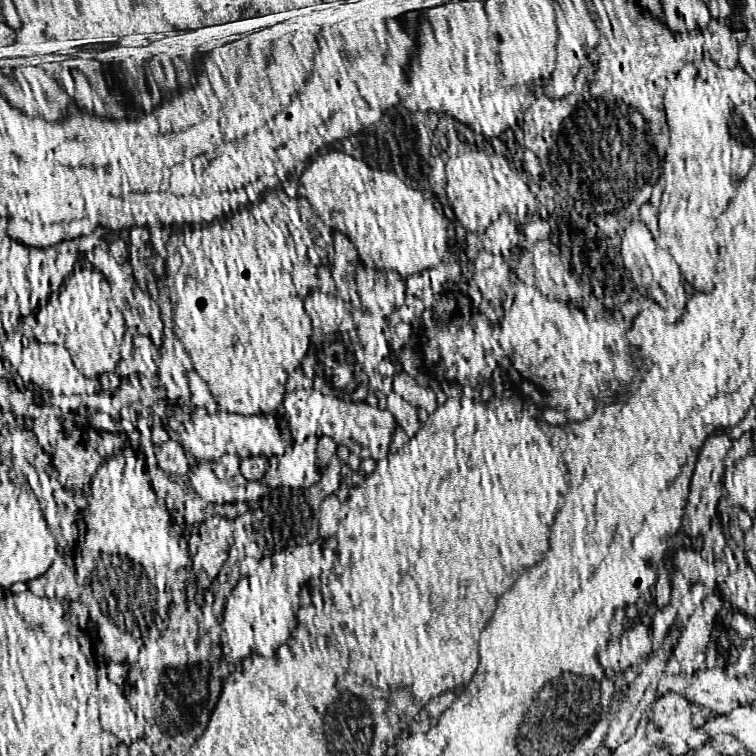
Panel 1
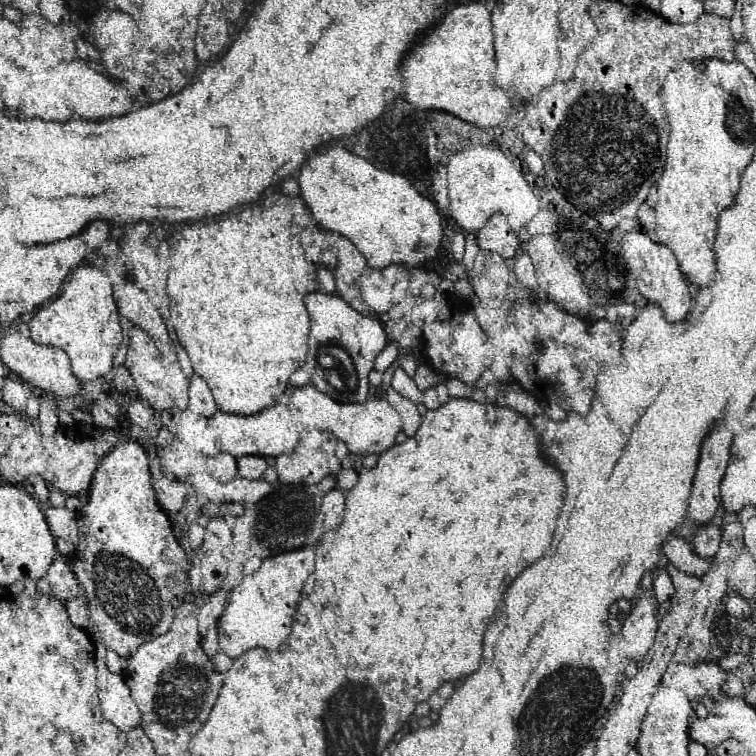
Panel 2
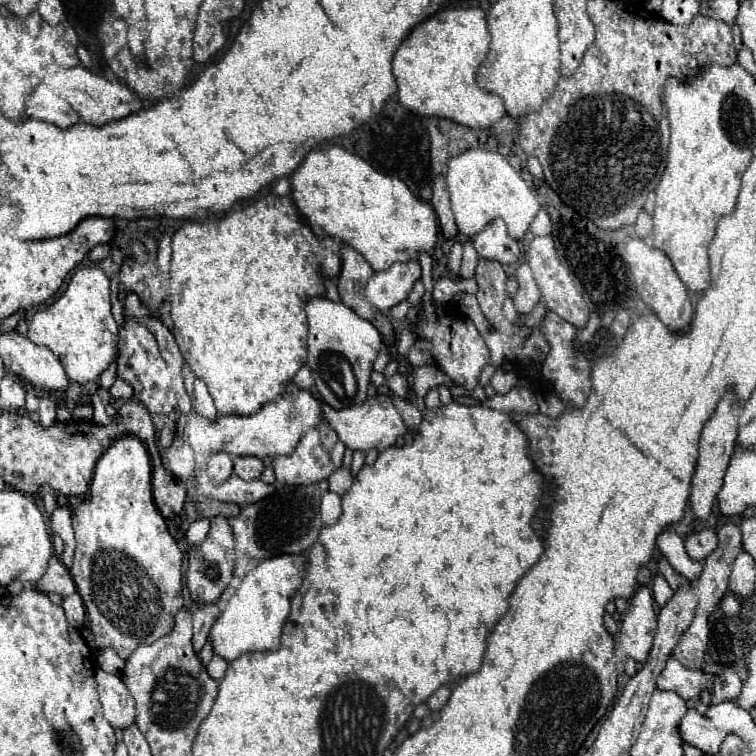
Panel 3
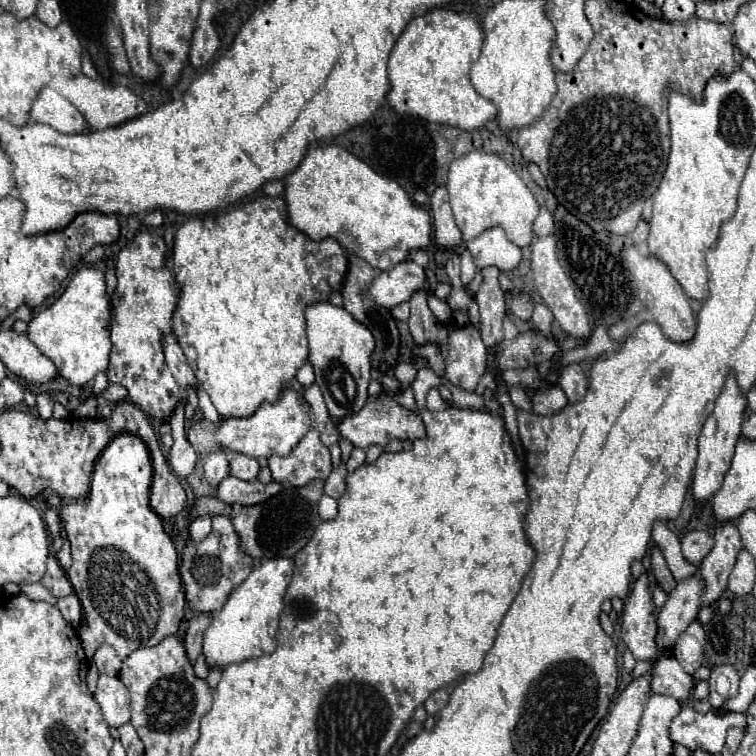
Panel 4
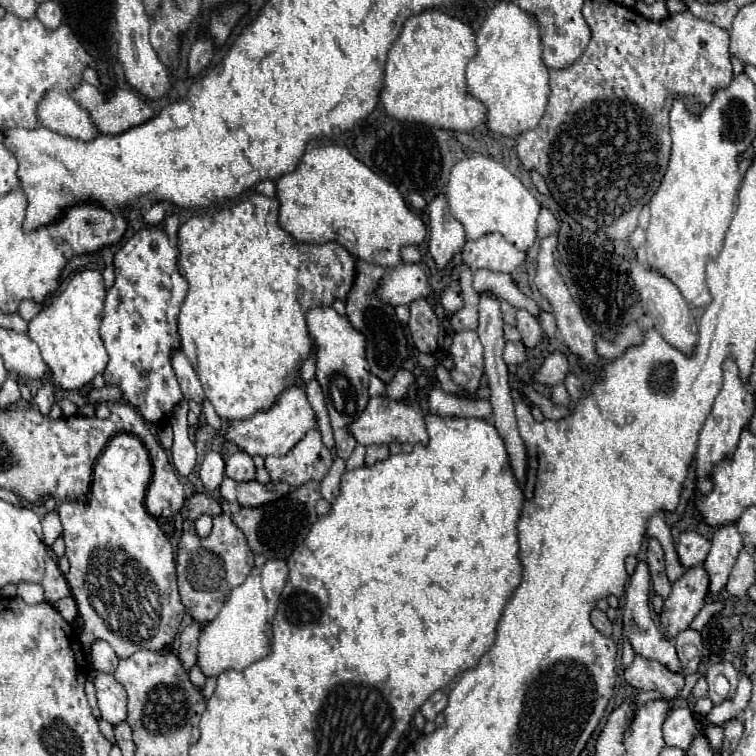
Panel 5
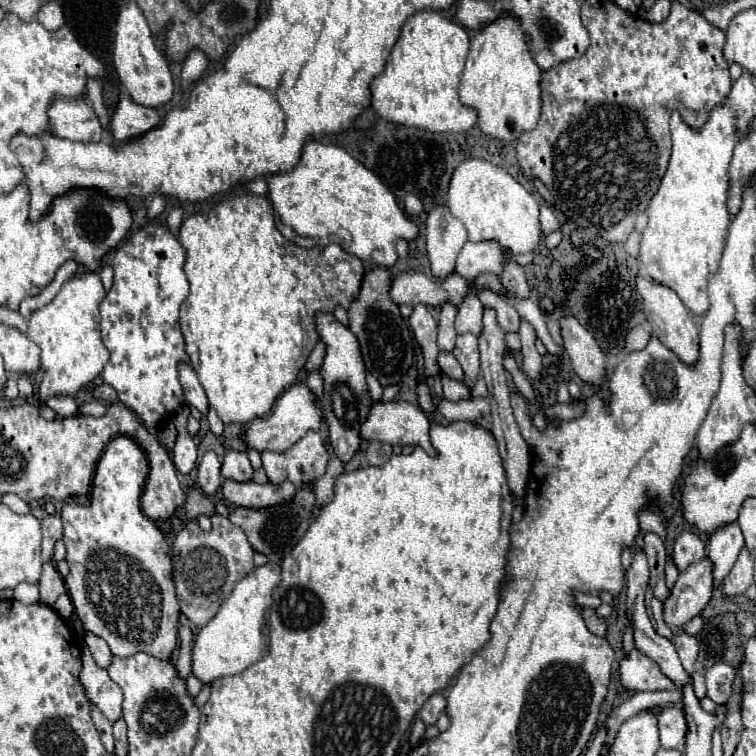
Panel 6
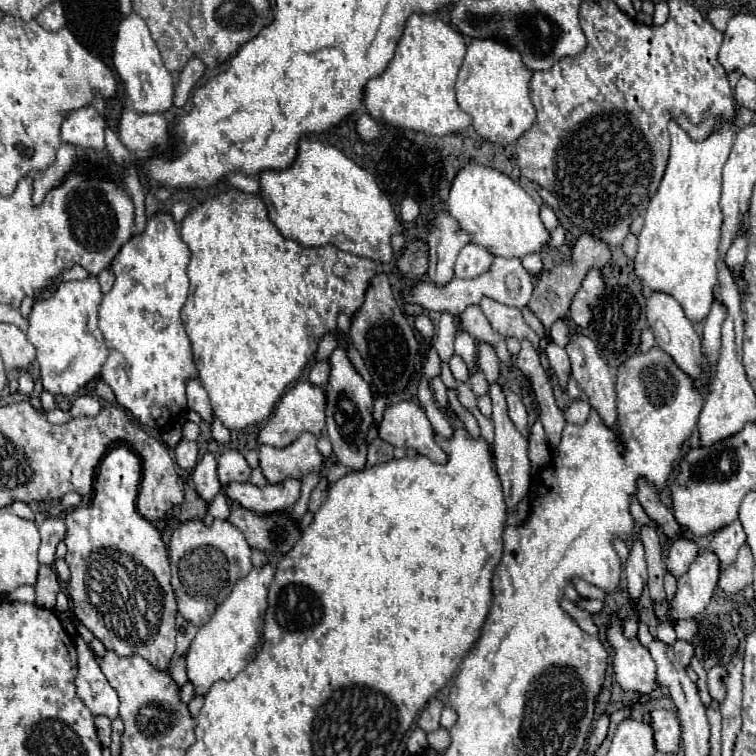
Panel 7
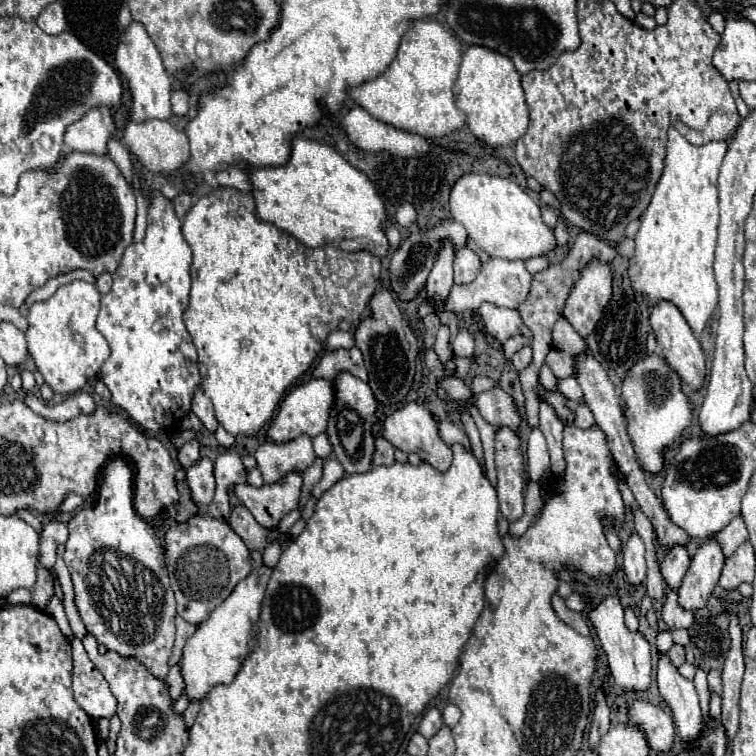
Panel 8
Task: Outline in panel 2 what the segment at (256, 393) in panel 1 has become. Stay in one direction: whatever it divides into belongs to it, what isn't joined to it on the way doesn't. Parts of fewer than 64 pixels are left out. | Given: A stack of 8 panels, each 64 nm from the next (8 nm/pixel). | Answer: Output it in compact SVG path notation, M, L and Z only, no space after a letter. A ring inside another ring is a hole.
M275 192L264 198L260 198L257 202L251 204L249 208L230 212L228 216L224 216L220 220L192 222L192 224L184 226L180 232L176 232L170 238L168 294L170 294L170 318L172 318L174 328L176 328L176 340L186 350L186 354L190 356L196 376L204 378L206 384L210 386L218 410L222 410L222 412L234 412L234 414L254 414L254 412L260 412L260 410L276 404L282 398L282 394L284 394L284 388L288 384L290 374L306 364L306 360L308 360L310 316L308 316L308 312L304 308L304 298L308 294L314 294L316 290L320 290L318 276L308 276L308 260L312 260L314 268L318 268L318 270L322 266L326 266L330 270L336 270L336 266L338 266L336 236L328 234L328 232L320 232L316 228L312 216L310 216L310 210L306 208L306 204L300 202L300 196L291 198L281 192Z

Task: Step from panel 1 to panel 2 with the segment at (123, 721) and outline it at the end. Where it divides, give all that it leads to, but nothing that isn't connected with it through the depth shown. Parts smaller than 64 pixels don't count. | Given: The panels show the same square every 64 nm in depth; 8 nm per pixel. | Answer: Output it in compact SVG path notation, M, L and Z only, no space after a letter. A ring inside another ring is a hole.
M102 664L98 668L98 690L102 712L108 722L112 722L122 734L132 730L138 724L138 706L134 704L128 686Z

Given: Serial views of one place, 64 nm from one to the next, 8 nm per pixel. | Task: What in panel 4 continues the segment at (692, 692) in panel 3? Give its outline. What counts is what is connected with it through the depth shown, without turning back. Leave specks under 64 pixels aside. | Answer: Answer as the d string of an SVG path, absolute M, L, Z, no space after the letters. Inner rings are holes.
M660 658L656 662L636 662L632 678L640 678L642 674L650 674L650 688L654 694L672 696L684 700L690 696L694 682L692 676L682 670L682 666L674 658Z

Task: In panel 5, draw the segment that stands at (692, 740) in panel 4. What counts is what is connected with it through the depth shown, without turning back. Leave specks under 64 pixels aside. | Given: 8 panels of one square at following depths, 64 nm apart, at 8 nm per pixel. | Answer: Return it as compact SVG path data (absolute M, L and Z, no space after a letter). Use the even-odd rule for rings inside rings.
M690 708L670 710L670 714L666 716L666 720L662 724L662 732L664 732L666 746L688 750L694 734L698 732L696 720L692 718L692 710ZM706 726L706 734L708 734L708 740L710 740L710 746L714 750L720 750L720 746L722 746L722 728L720 726Z

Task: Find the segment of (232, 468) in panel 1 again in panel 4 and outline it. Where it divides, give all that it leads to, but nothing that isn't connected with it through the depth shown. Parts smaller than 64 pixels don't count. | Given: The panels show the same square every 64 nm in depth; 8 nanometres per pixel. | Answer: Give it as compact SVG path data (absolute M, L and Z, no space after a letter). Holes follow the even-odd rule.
M222 450L204 458L204 478L210 486L218 486L228 476L228 456Z

